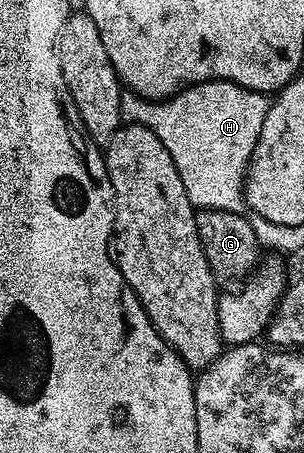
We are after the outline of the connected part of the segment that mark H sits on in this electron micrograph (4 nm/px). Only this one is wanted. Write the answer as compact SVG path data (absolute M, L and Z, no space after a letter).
M196 82L193 86L184 86L179 93L170 98L152 100L140 98L134 92L125 92L121 96L121 112L128 123L140 122L149 128L165 144L169 156L173 156L173 164L177 164L177 172L181 176L181 184L185 184L185 192L191 205L199 210L233 210L244 209L243 179L247 165L251 162L251 153L261 136L261 124L265 124L265 116L269 105L268 95L259 94L244 86L232 82Z

